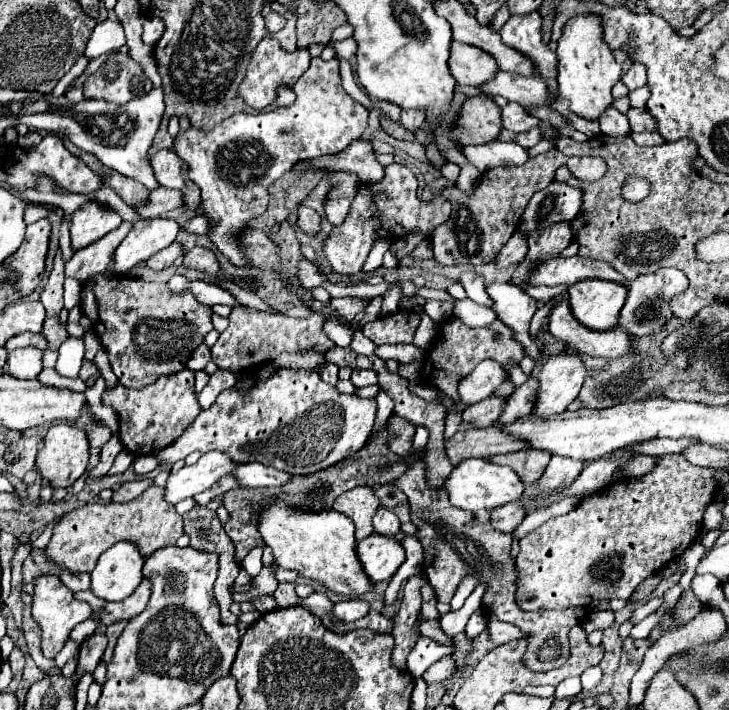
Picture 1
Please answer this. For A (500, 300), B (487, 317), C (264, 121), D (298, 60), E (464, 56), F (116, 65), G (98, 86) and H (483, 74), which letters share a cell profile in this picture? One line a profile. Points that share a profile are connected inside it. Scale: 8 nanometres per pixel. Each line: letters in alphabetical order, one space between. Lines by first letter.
A
B
C
D
E H
F G

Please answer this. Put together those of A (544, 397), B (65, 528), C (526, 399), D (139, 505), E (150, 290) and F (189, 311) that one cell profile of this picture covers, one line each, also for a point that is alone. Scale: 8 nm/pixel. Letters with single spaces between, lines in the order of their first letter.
A
B D
C
E F

